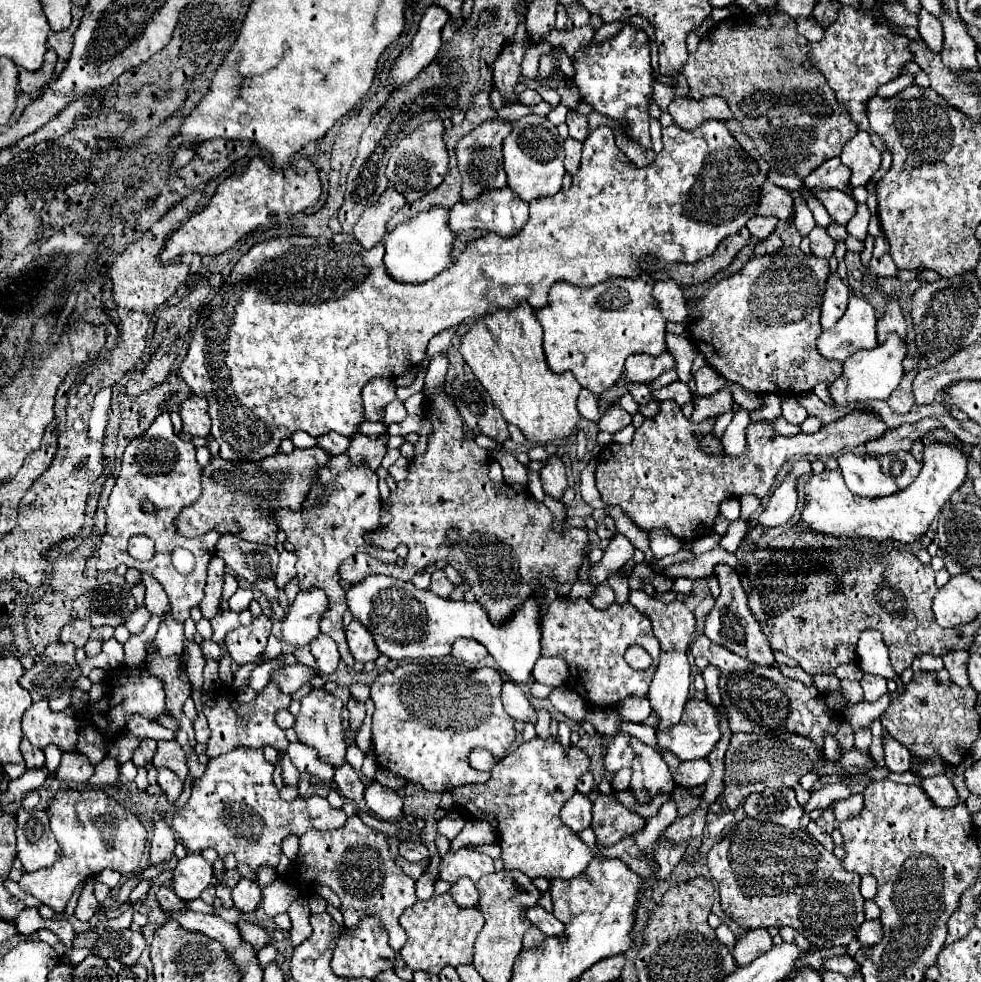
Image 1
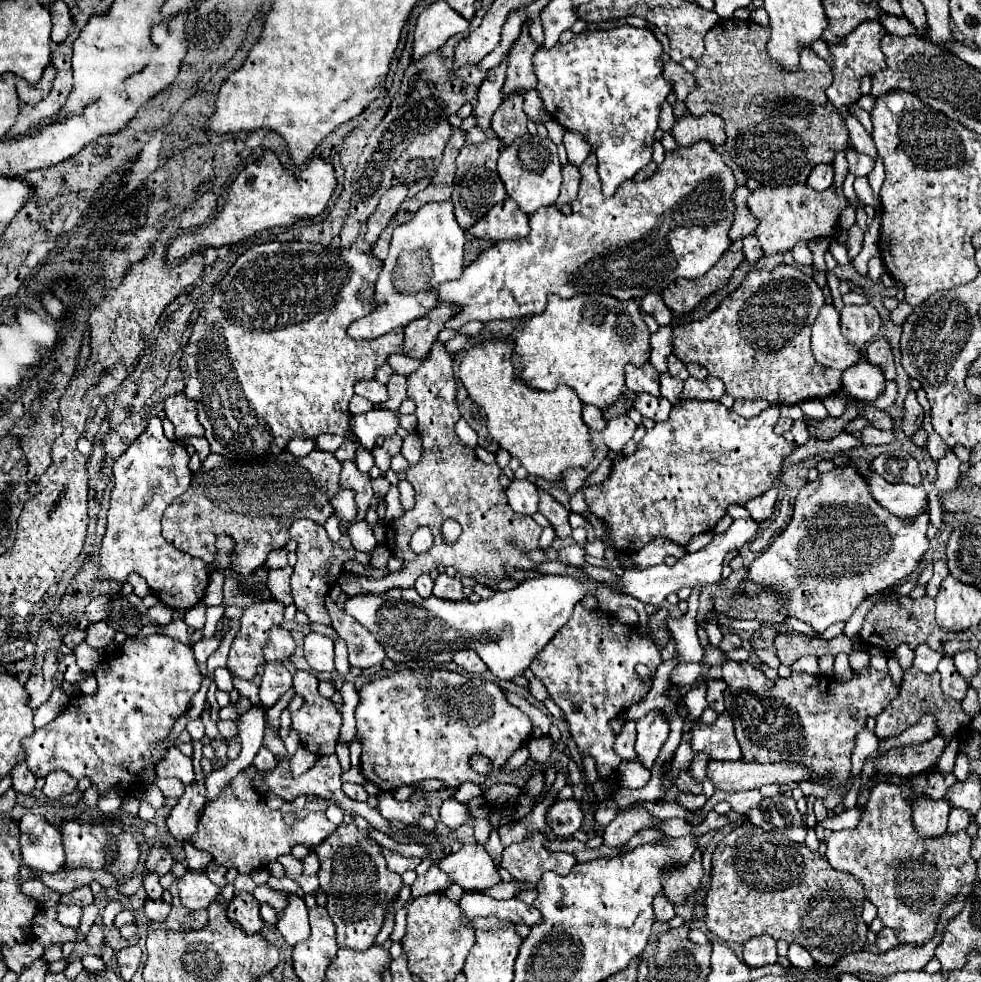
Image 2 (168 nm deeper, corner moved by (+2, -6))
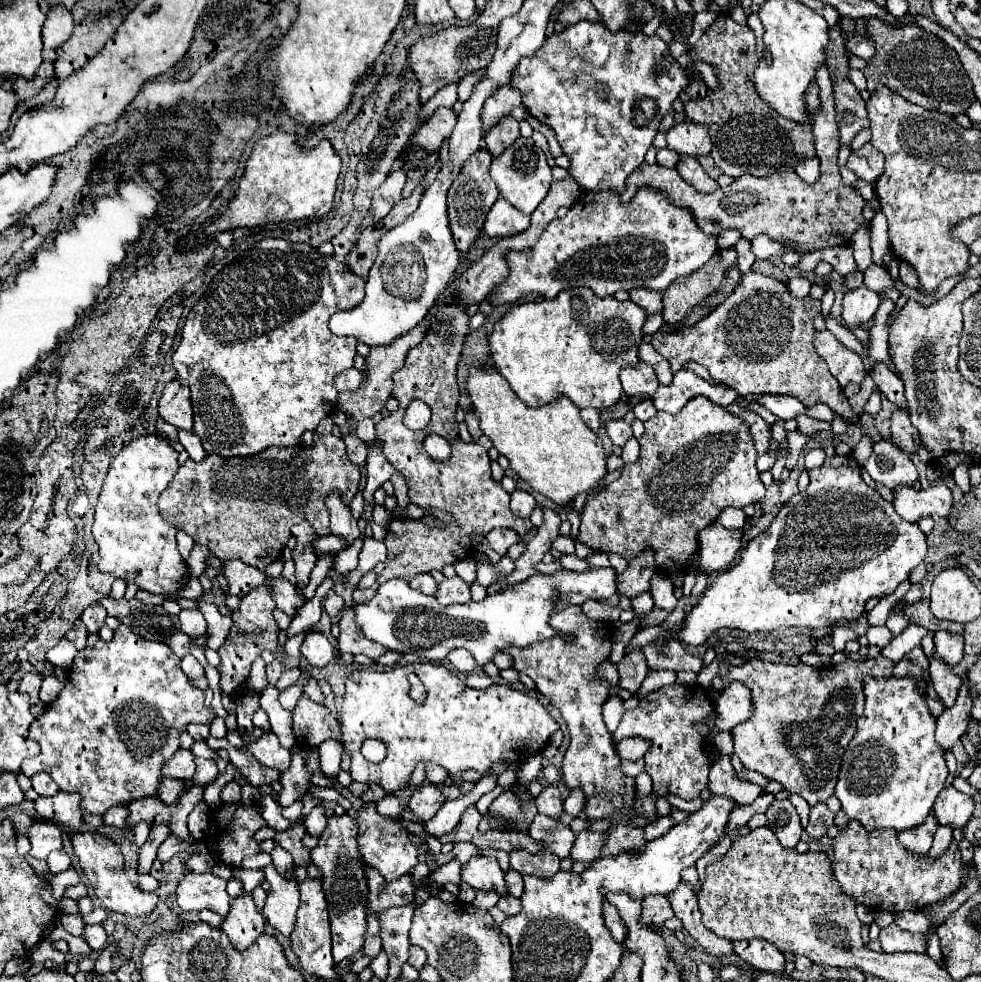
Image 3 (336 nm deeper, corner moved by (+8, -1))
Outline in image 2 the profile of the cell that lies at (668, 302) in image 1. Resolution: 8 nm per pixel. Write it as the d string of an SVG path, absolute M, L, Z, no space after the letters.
M658 293L646 295L642 299L642 309L648 315L652 315L658 325L670 325L670 321L672 321L672 311L664 305L664 301L662 301L662 297Z

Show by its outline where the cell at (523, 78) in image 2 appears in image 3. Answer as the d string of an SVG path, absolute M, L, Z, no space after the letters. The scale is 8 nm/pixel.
M506 84L502 88L498 88L488 100L486 106L482 110L482 120L484 120L484 130L488 130L490 126L494 126L500 118L504 118L506 114L510 114L516 106L520 106L520 94L516 88L512 88L512 84Z

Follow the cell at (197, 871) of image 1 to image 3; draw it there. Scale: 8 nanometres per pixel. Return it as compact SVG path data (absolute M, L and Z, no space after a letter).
M188 872L178 882L176 896L178 896L178 906L184 912L192 912L192 910L200 912L208 908L226 916L230 910L230 896L226 894L226 880L214 876L212 872L206 872L206 874Z

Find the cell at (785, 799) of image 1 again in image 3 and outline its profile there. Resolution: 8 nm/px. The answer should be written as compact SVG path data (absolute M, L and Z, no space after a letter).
M774 800L766 810L766 818L768 818L768 828L774 830L782 846L794 848L800 842L802 834L800 818L796 814L796 808L788 800Z

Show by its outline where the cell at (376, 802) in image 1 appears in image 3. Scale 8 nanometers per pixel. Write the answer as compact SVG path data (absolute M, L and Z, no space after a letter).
M428 784L428 786L420 786L414 794L412 794L412 798L410 798L410 802L408 802L408 808L422 820L422 822L426 822L426 820L430 820L438 810L440 810L440 806L446 802L446 798L440 794L440 790L436 788L436 786L432 786L432 784Z

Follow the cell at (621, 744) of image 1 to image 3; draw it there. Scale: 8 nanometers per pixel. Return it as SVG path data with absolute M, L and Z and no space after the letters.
M672 684L662 686L645 696L638 708L628 710L618 730L612 734L614 742L620 742L628 736L642 736L652 740L652 746L645 754L645 772L653 781L654 794L666 796L674 794L684 800L694 800L700 796L700 792L708 784L708 742L706 738L692 726L696 720L706 720L714 730L714 714L712 714L712 702L706 698L706 690L698 684L684 686L684 684Z

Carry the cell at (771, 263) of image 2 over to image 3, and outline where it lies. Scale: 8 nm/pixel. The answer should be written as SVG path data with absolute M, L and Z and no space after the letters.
M756 260L754 262L754 266L752 266L752 270L756 270L756 272L762 272L762 274L766 274L766 276L772 276L772 278L780 278L780 280L786 280L786 274L778 268L778 266L774 266L770 260Z

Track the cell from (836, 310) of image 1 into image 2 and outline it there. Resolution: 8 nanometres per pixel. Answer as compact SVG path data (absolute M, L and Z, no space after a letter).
M824 305L812 325L812 353L818 363L838 371L844 371L862 359L860 347L844 339L840 315L834 305Z

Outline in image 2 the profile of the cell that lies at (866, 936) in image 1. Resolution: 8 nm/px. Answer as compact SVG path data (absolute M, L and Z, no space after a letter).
M884 927L880 933L878 933L878 949L880 951L890 951L890 949L896 949L900 947L900 939L896 939L896 933L888 927Z

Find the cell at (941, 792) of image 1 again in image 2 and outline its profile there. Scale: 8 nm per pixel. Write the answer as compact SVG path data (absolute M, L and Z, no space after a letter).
M920 797L912 811L912 823L918 835L924 839L934 839L946 833L950 805L946 799L934 801L930 797Z

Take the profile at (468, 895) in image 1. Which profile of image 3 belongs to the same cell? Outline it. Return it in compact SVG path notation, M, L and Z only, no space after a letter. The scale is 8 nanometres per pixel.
M512 894L500 898L496 906L498 906L506 916L516 916L516 914L520 914L520 910L522 910L520 898L516 898L516 896L512 896Z

